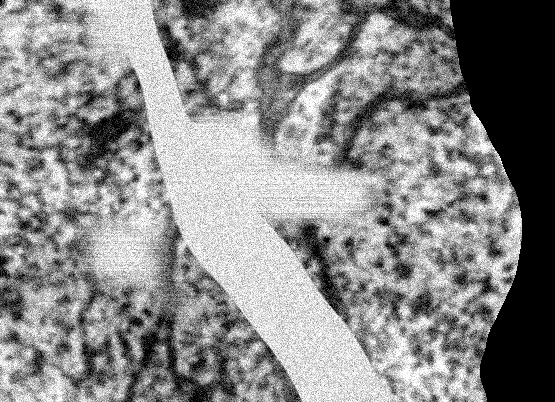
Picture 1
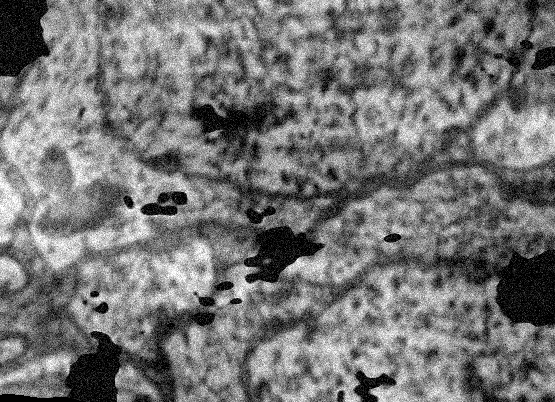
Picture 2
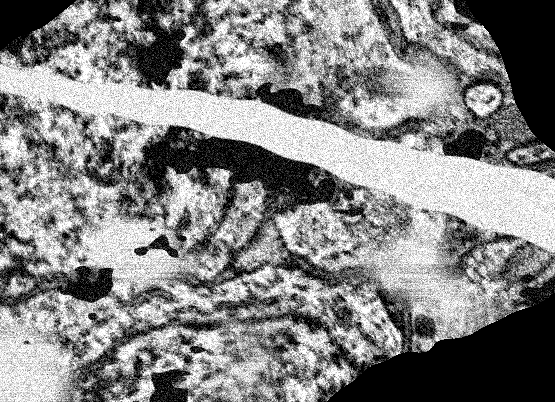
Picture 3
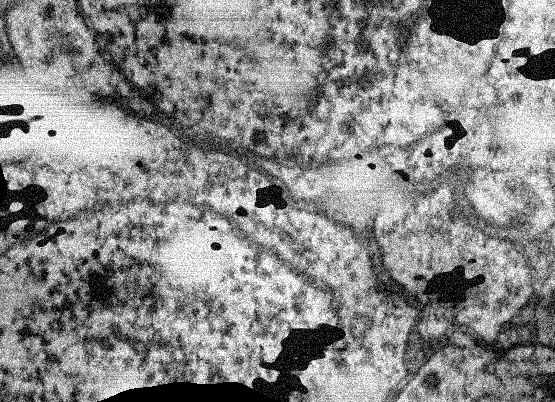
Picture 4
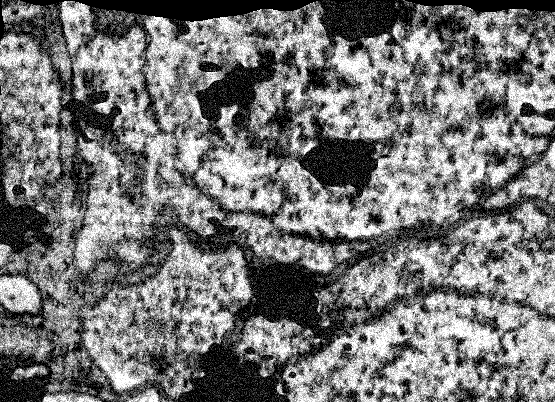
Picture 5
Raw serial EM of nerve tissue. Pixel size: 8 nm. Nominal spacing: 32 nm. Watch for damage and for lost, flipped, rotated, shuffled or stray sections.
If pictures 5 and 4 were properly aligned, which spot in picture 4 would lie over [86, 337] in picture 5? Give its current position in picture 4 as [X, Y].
[531, 289]

